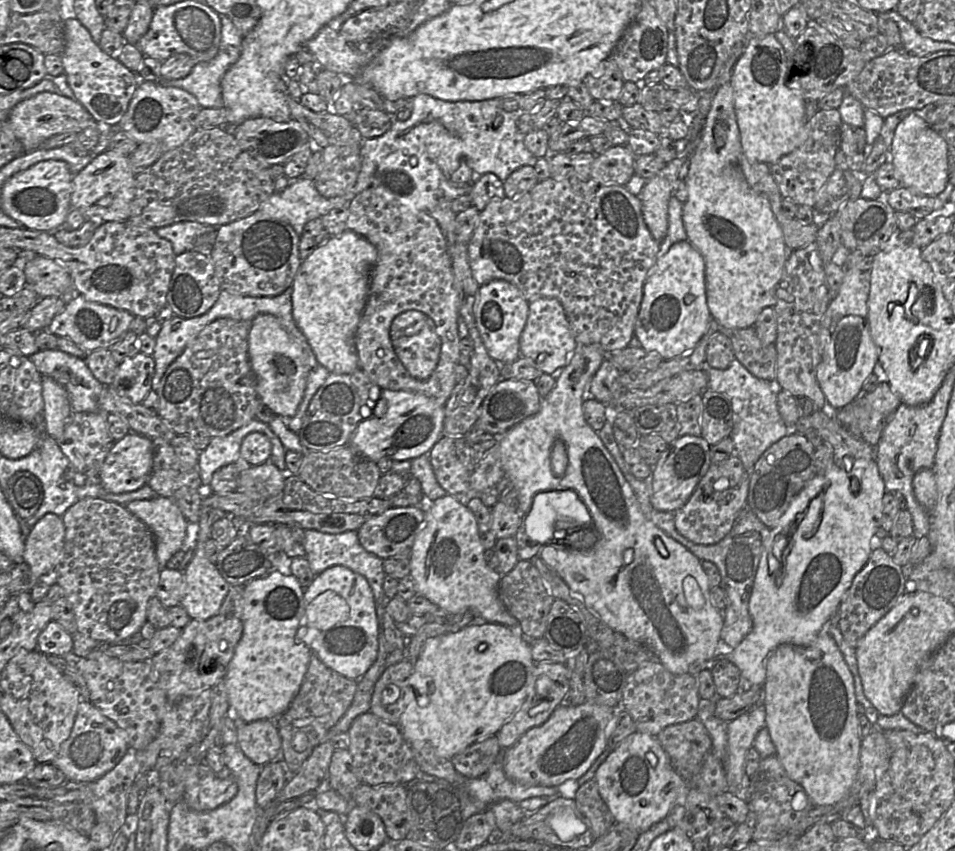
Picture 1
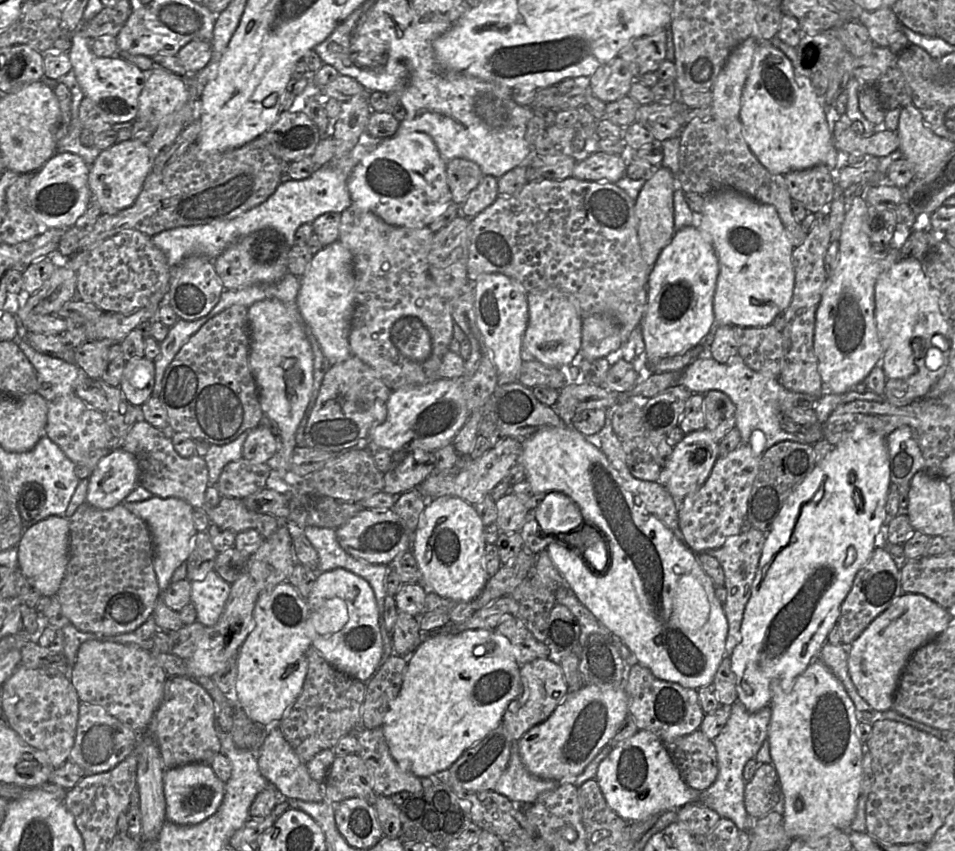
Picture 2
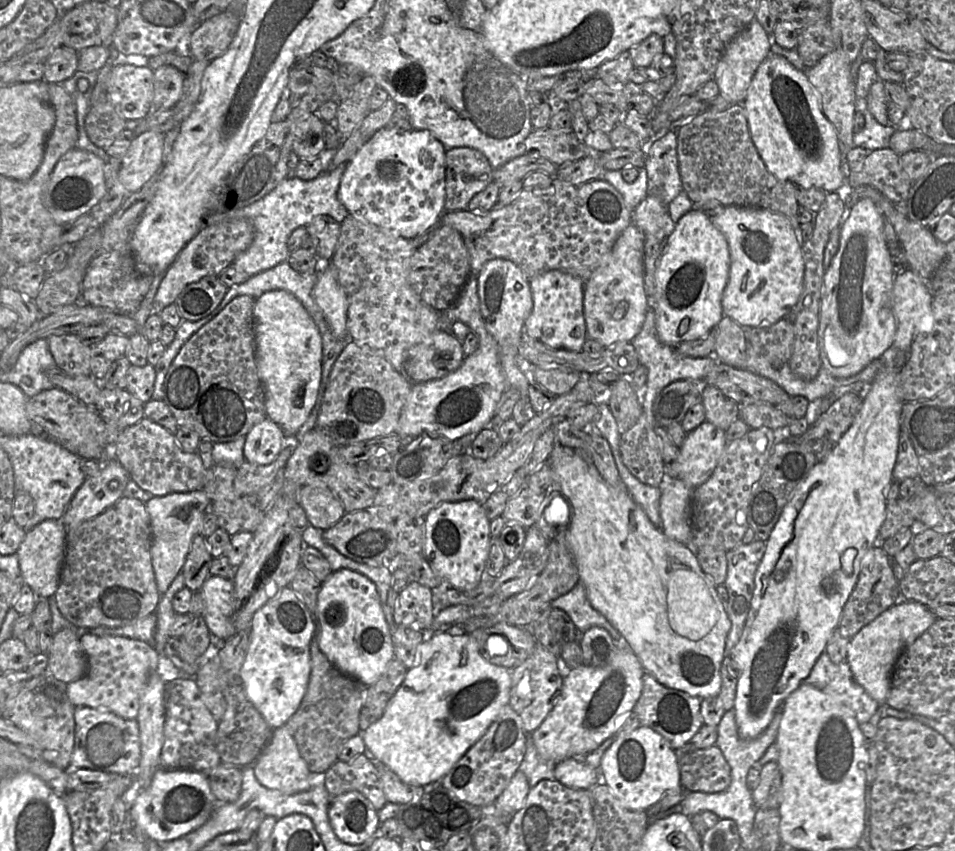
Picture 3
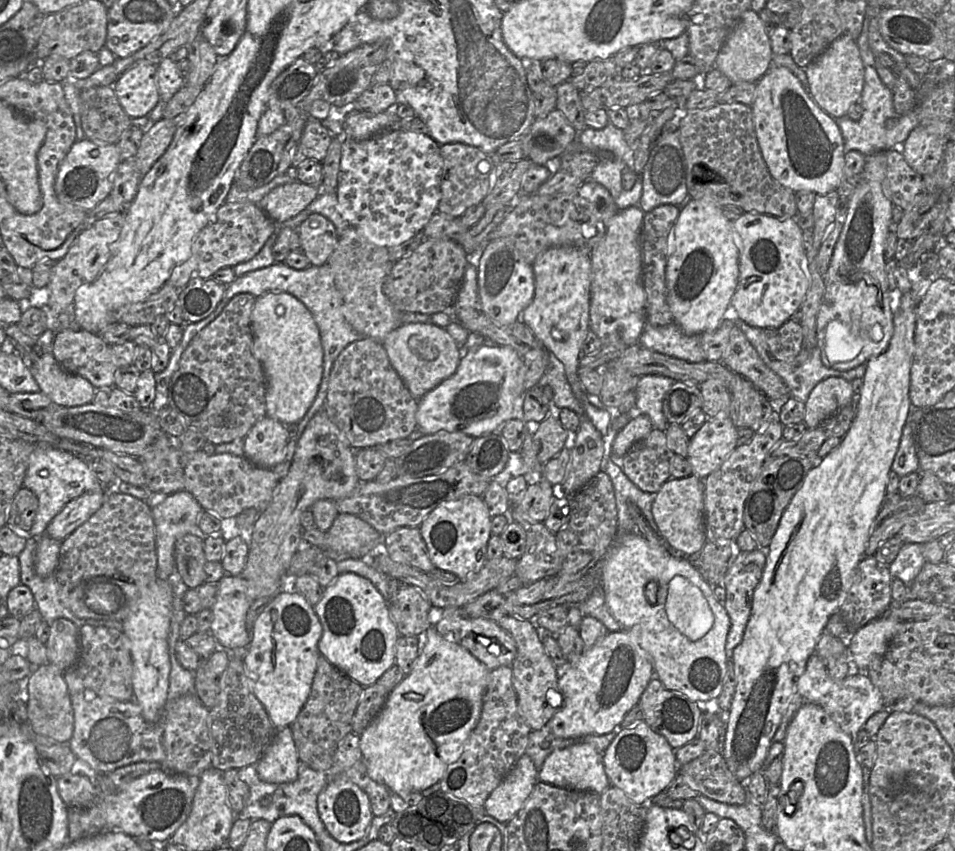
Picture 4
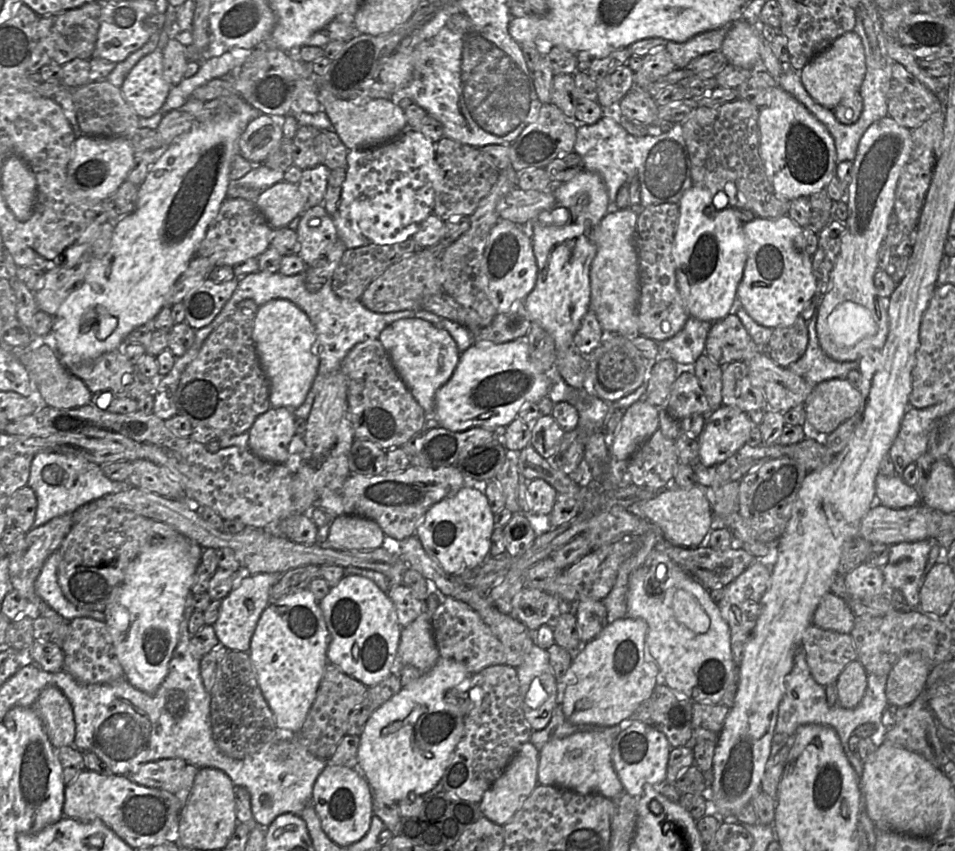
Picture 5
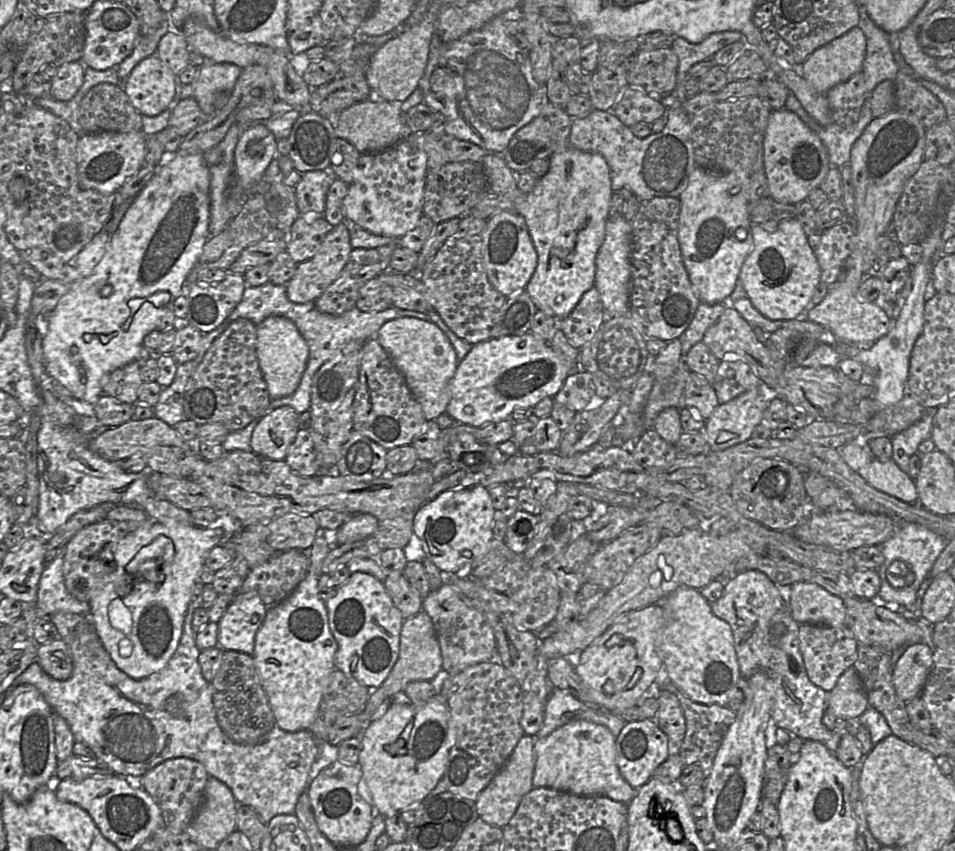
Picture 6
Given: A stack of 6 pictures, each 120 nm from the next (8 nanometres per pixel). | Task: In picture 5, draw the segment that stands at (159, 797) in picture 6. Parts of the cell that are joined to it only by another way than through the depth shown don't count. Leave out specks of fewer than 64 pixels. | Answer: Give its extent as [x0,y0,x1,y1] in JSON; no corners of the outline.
[128,759,198,812]

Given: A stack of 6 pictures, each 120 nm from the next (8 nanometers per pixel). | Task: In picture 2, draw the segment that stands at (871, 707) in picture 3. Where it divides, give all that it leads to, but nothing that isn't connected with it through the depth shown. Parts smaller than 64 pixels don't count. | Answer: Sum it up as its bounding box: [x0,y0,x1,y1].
[820,642,875,712]

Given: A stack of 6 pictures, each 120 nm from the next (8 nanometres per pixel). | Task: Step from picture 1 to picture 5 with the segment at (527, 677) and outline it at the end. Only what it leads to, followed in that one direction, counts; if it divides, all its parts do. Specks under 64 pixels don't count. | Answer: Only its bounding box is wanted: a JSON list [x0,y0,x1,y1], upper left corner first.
[358,657,471,803]

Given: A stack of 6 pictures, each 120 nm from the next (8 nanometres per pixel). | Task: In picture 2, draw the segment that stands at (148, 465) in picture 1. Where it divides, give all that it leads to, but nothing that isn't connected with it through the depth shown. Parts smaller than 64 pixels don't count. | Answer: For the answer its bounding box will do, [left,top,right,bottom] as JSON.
[86,447,139,510]

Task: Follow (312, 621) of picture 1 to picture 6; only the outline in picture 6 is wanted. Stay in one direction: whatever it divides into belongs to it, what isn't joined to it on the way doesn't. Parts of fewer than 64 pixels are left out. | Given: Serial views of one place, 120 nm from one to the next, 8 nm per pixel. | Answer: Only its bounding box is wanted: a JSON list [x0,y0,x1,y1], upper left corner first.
[325,573,404,688]

